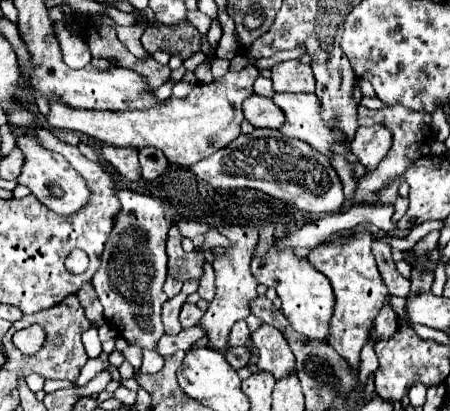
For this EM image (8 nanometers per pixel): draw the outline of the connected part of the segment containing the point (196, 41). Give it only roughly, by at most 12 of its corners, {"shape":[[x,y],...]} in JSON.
{"shape":[[184,26],[144,30],[148,54],[164,50],[190,58],[200,50],[200,32]]}

